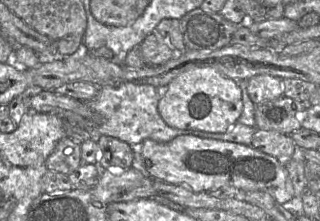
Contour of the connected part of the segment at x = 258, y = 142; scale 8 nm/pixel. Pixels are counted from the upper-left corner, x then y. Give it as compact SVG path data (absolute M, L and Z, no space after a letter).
M259 128L255 130L251 146L275 157L282 165L290 161L296 151L296 145L290 135Z

